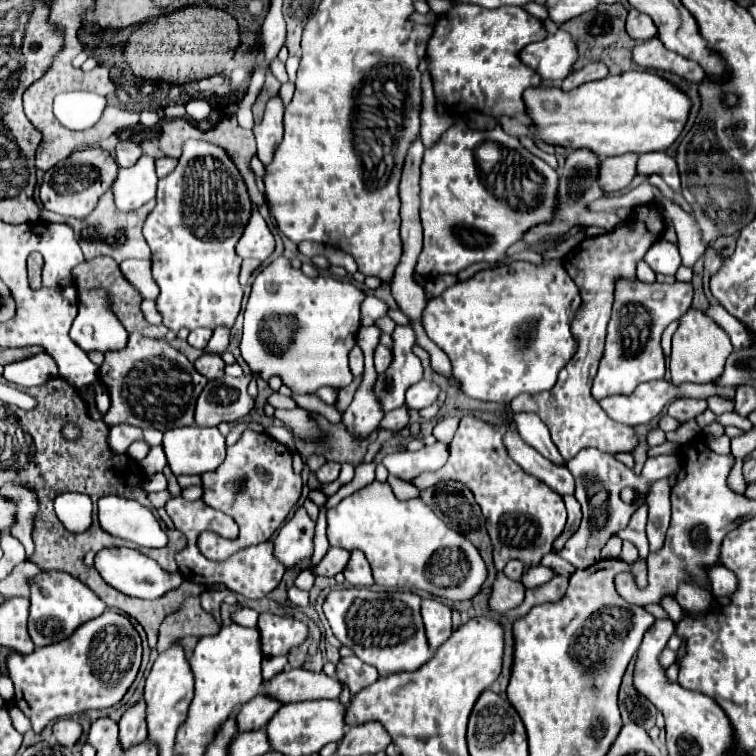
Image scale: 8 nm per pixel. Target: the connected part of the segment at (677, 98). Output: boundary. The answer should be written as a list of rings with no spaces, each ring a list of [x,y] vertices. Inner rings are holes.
[[[633,70],[619,76],[607,76],[597,82],[583,84],[571,92],[563,92],[561,88],[531,88],[525,94],[527,100],[527,116],[535,128],[535,136],[549,144],[559,144],[565,148],[583,148],[595,150],[599,156],[621,156],[627,152],[655,152],[667,150],[683,132],[685,122],[691,112],[691,98],[683,90],[679,90],[673,82],[647,72]]]

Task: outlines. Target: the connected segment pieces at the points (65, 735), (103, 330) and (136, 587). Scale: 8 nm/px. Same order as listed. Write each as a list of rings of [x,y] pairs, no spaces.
[[[59,720],[53,726],[53,734],[55,734],[59,744],[63,744],[67,748],[73,748],[75,742],[83,734],[83,726],[79,722],[75,722],[75,720]]]
[[[93,288],[93,290],[79,290],[77,292],[77,308],[79,314],[71,326],[71,340],[85,348],[85,350],[101,350],[101,352],[109,352],[109,350],[121,350],[127,346],[129,334],[123,328],[123,324],[119,322],[117,314],[111,310],[111,294],[107,290],[101,288]]]
[[[105,548],[105,550],[97,552],[95,564],[97,564],[97,572],[109,586],[113,586],[115,590],[119,590],[127,596],[141,598],[141,600],[157,600],[163,594],[177,590],[181,586],[181,582],[185,580],[179,574],[165,572],[155,560],[151,560],[149,556],[145,556],[137,550],[131,550],[131,548]]]

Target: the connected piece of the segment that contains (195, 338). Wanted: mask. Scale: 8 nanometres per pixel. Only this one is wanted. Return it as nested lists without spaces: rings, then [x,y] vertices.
[[[199,328],[199,330],[193,330],[191,334],[189,334],[189,338],[187,338],[187,342],[193,346],[193,348],[205,348],[207,346],[207,342],[209,342],[209,338],[211,338],[211,330],[203,330],[203,328]]]

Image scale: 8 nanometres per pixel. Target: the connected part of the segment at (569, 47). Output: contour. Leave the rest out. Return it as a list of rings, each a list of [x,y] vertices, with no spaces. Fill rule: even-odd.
[[[559,30],[557,34],[547,36],[543,42],[525,46],[519,56],[527,66],[535,68],[543,80],[557,82],[573,70],[579,52],[573,36],[565,30]]]

